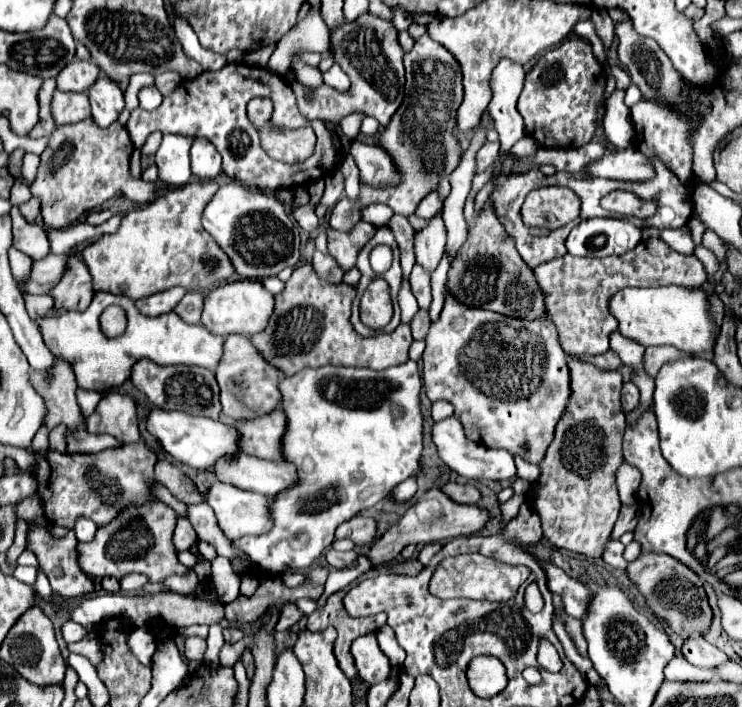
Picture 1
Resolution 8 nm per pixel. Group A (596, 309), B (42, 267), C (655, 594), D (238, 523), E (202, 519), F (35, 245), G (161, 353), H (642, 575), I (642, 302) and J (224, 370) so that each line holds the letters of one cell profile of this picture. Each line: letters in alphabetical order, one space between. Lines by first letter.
A
B
C H
D
E
F
G
I
J

